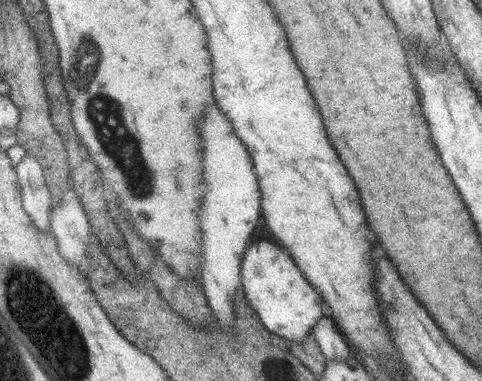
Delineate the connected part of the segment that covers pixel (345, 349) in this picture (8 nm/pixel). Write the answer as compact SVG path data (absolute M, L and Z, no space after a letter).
M317 323L311 332L321 348L322 354L328 360L346 360L353 352L349 342L335 325Z

